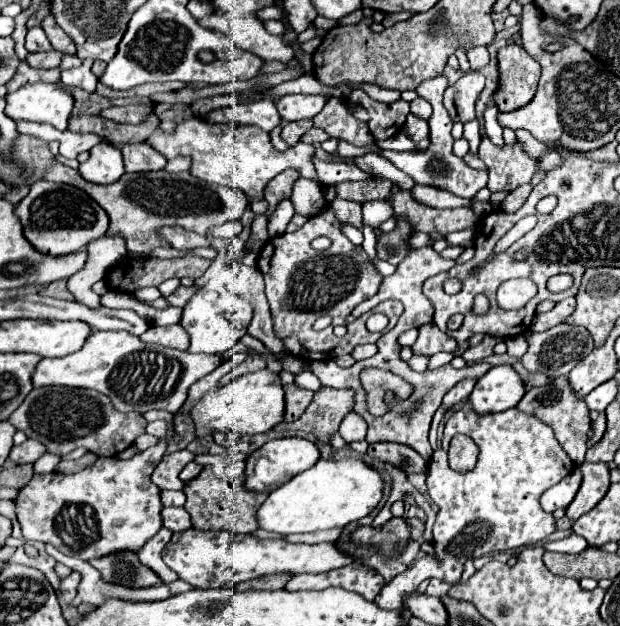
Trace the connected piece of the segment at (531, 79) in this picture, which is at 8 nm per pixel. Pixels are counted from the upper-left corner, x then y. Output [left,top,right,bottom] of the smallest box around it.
[493,46,541,112]

